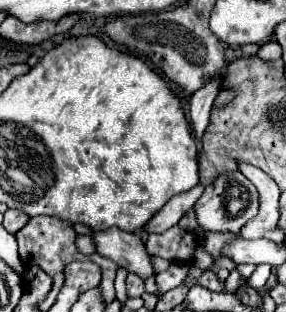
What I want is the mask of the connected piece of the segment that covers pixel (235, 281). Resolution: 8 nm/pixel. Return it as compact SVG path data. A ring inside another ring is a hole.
M233 269L233 271L229 273L229 277L227 277L227 287L225 287L225 291L227 291L227 293L235 293L241 285L245 285L245 279L241 277L241 273L239 273L237 269Z

